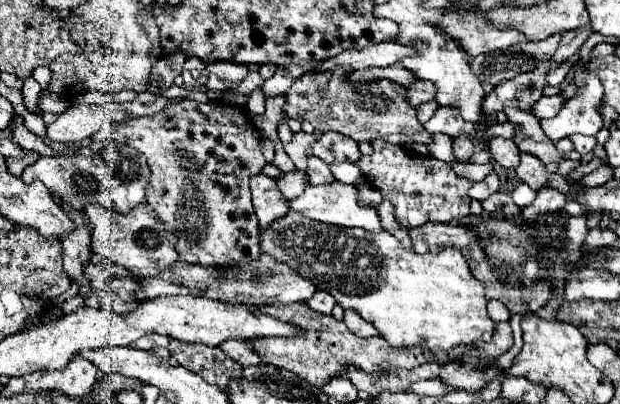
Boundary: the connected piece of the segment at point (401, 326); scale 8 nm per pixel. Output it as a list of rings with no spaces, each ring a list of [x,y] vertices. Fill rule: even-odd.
[[[289,210],[287,216],[275,220],[265,232],[261,232],[261,250],[275,260],[297,268],[301,276],[313,280],[317,288],[337,290],[337,302],[343,308],[357,310],[369,324],[373,324],[379,334],[387,340],[393,348],[403,346],[421,346],[427,350],[451,350],[453,346],[461,344],[477,344],[489,342],[493,336],[493,320],[487,316],[487,298],[483,286],[471,276],[469,266],[459,250],[447,246],[439,252],[425,252],[417,254],[413,248],[405,248],[395,236],[389,232],[373,234],[373,240],[367,232],[359,230],[359,246],[353,248],[357,238],[349,234],[347,228],[337,228],[331,224],[321,224],[317,220],[309,220],[301,216],[301,212]]]

